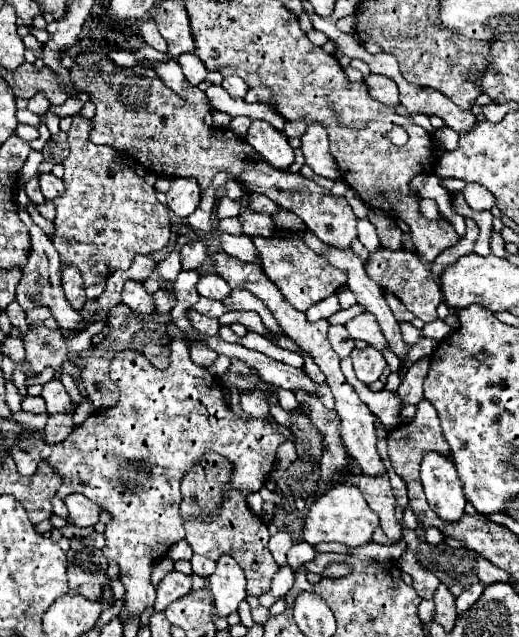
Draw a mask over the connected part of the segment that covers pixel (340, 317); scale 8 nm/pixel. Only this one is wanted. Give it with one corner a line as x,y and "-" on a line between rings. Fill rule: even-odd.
355,304
349,309
339,310
337,313
335,313
334,317
332,315
328,320
331,325
335,325
335,324
345,325
345,323
347,323
349,320
353,319
354,317
363,313
364,311
365,308
363,306
359,304
-
333,318
336,323
333,323

